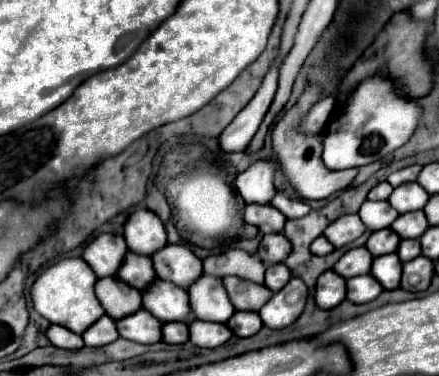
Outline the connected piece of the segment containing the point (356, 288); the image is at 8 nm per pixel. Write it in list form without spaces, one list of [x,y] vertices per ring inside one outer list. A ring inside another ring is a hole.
[[[364,274],[364,276],[354,276],[354,278],[348,278],[348,300],[354,302],[354,304],[366,304],[366,302],[372,302],[384,288],[382,284],[376,282],[374,276],[370,274]]]

